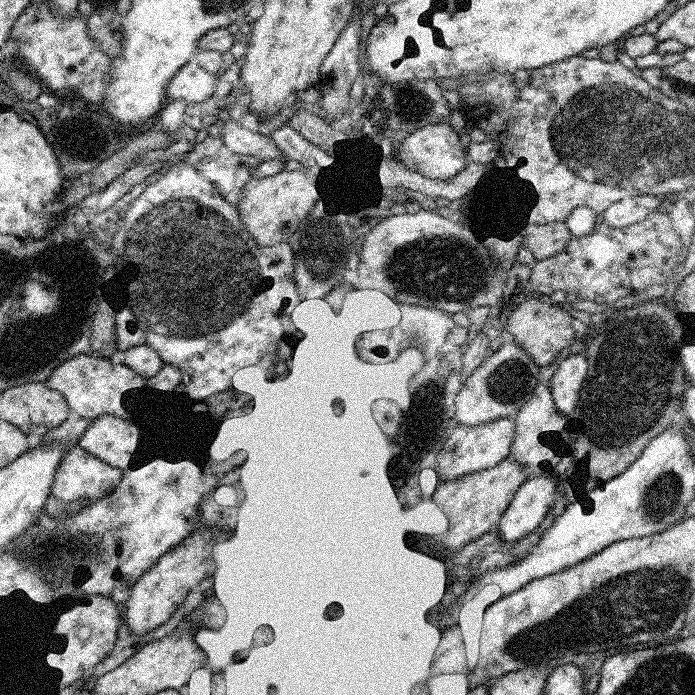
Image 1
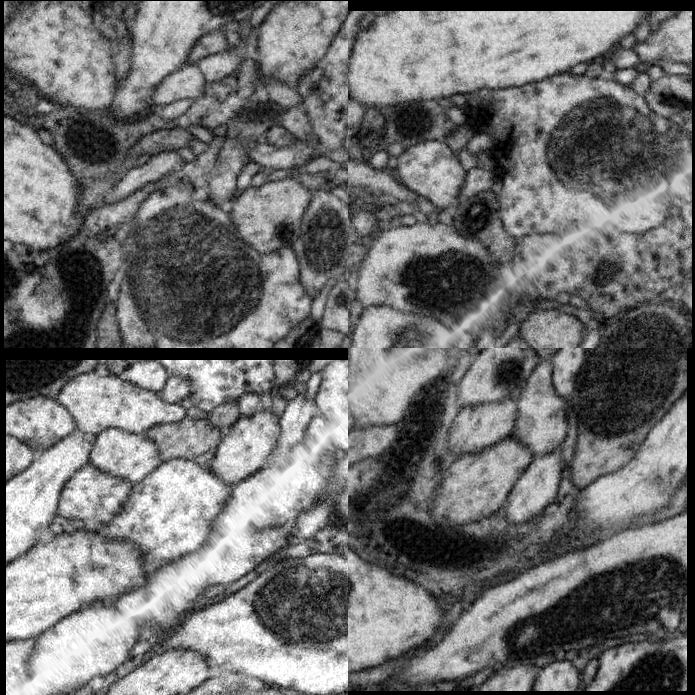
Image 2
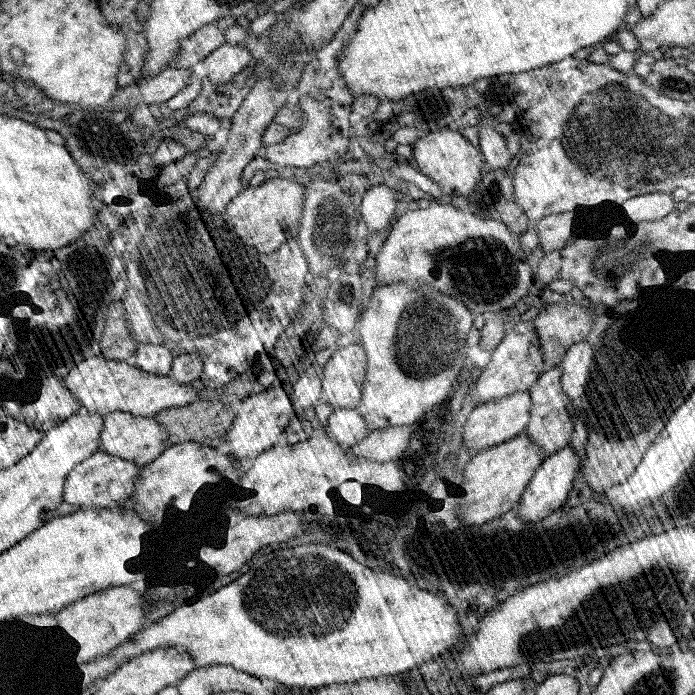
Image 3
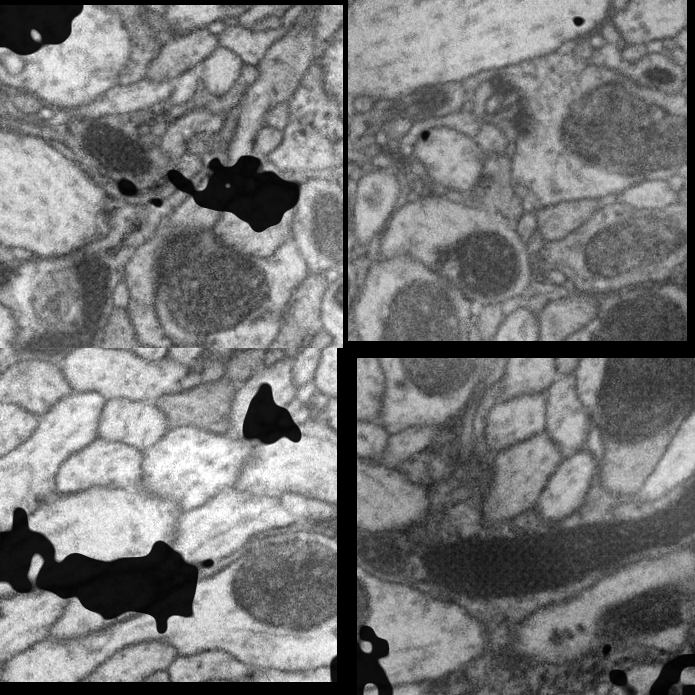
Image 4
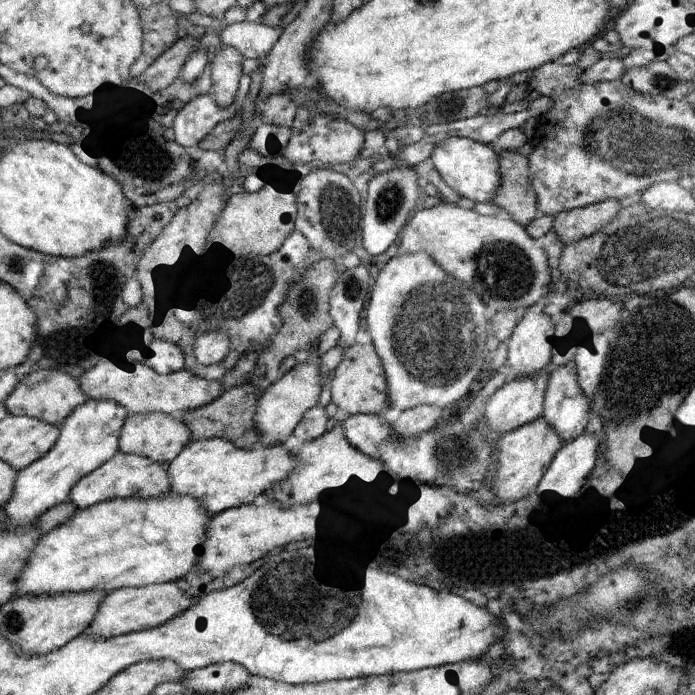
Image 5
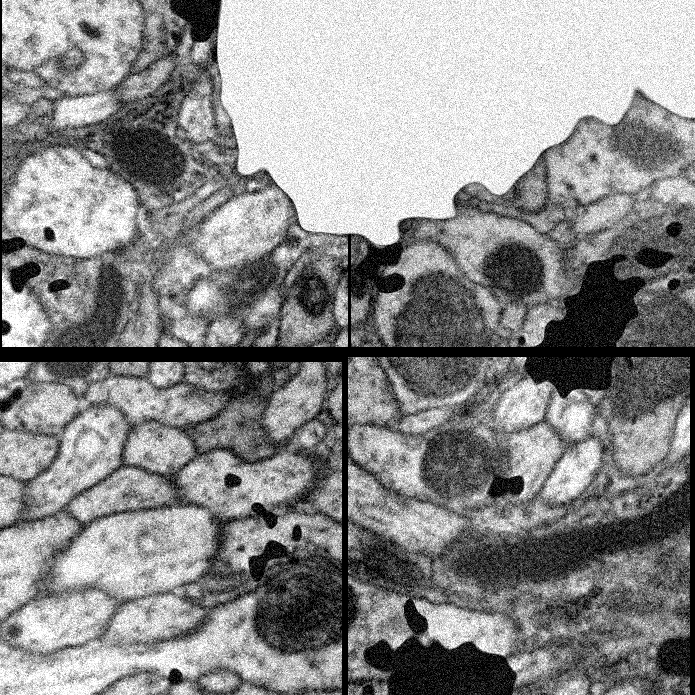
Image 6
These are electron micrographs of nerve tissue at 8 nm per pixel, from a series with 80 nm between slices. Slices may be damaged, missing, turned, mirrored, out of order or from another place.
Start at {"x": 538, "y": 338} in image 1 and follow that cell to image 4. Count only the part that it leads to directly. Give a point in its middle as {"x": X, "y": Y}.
{"x": 561, "y": 318}

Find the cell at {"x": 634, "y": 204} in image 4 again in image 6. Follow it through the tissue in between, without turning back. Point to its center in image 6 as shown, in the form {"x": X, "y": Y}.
{"x": 678, "y": 192}

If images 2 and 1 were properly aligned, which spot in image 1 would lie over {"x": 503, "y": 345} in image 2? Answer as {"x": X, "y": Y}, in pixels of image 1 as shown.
{"x": 502, "y": 338}

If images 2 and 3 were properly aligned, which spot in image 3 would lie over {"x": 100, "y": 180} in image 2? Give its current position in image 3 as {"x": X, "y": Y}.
{"x": 101, "y": 176}

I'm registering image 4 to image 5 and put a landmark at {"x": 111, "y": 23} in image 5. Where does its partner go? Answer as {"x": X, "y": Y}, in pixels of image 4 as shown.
{"x": 106, "y": 27}

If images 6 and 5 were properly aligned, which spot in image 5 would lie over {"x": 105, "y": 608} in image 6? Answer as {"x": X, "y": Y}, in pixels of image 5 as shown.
{"x": 111, "y": 594}

